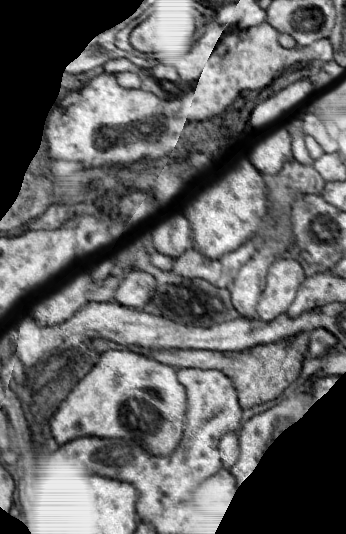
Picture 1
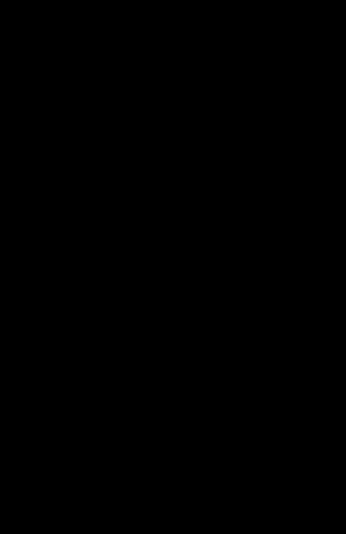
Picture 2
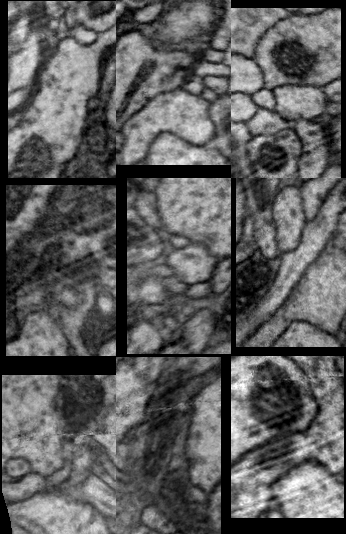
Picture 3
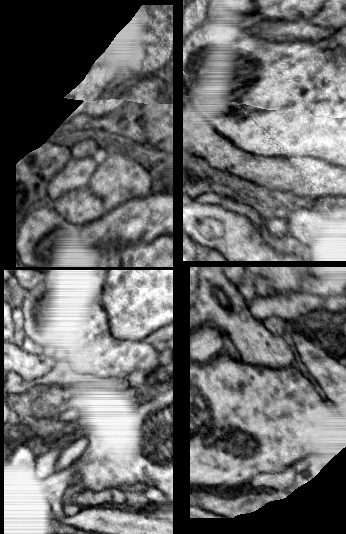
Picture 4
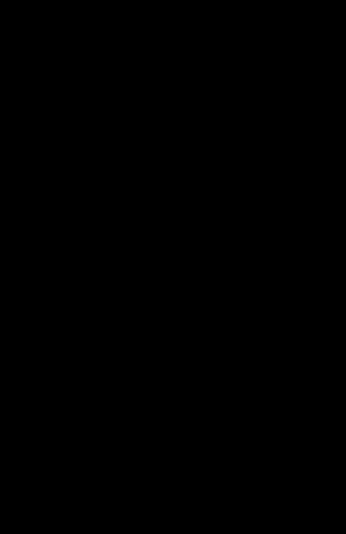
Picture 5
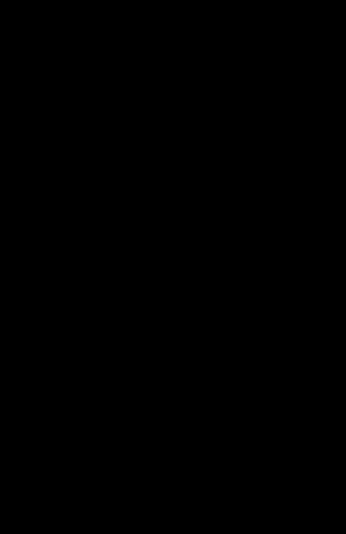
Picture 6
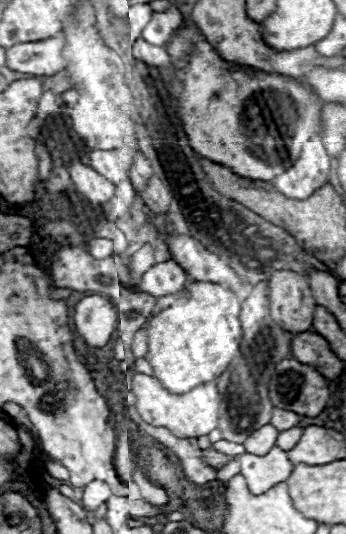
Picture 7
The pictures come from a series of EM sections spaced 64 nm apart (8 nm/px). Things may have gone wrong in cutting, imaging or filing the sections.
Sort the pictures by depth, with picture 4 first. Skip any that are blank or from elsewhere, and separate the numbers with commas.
4, 7, 3, 1

